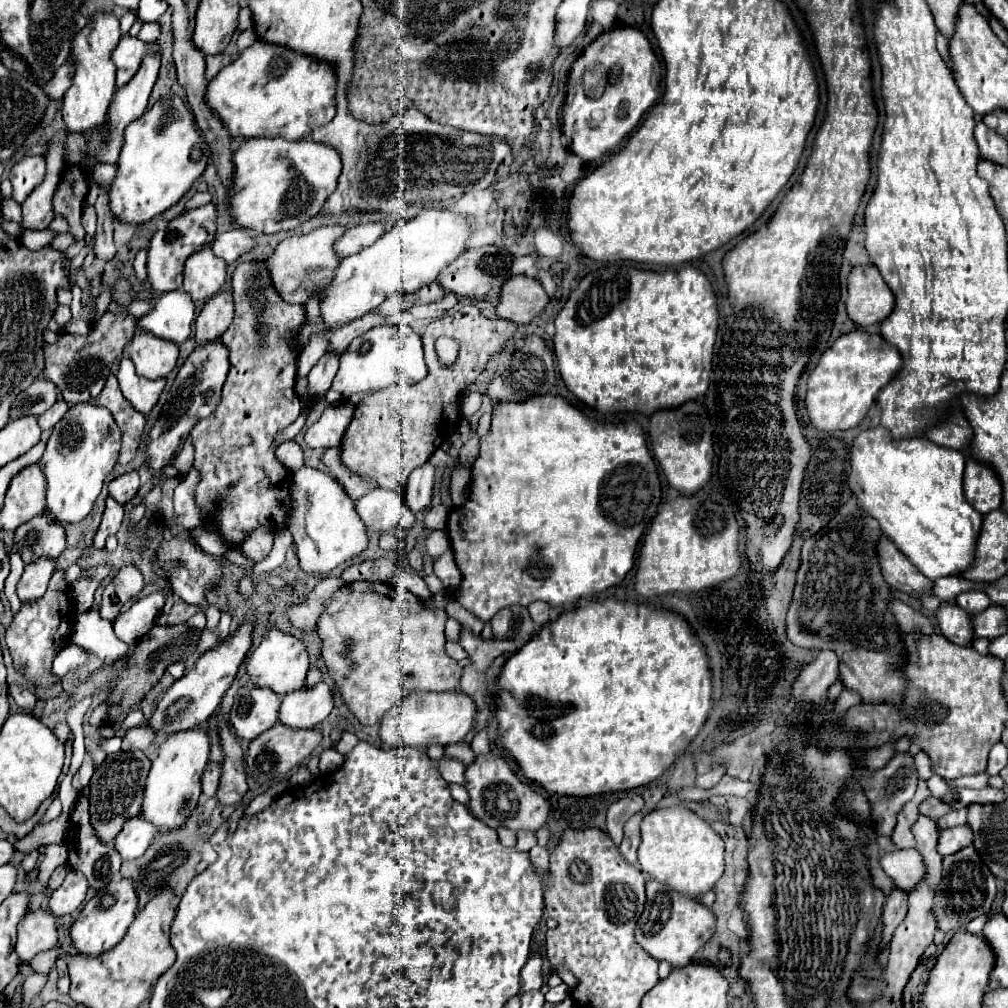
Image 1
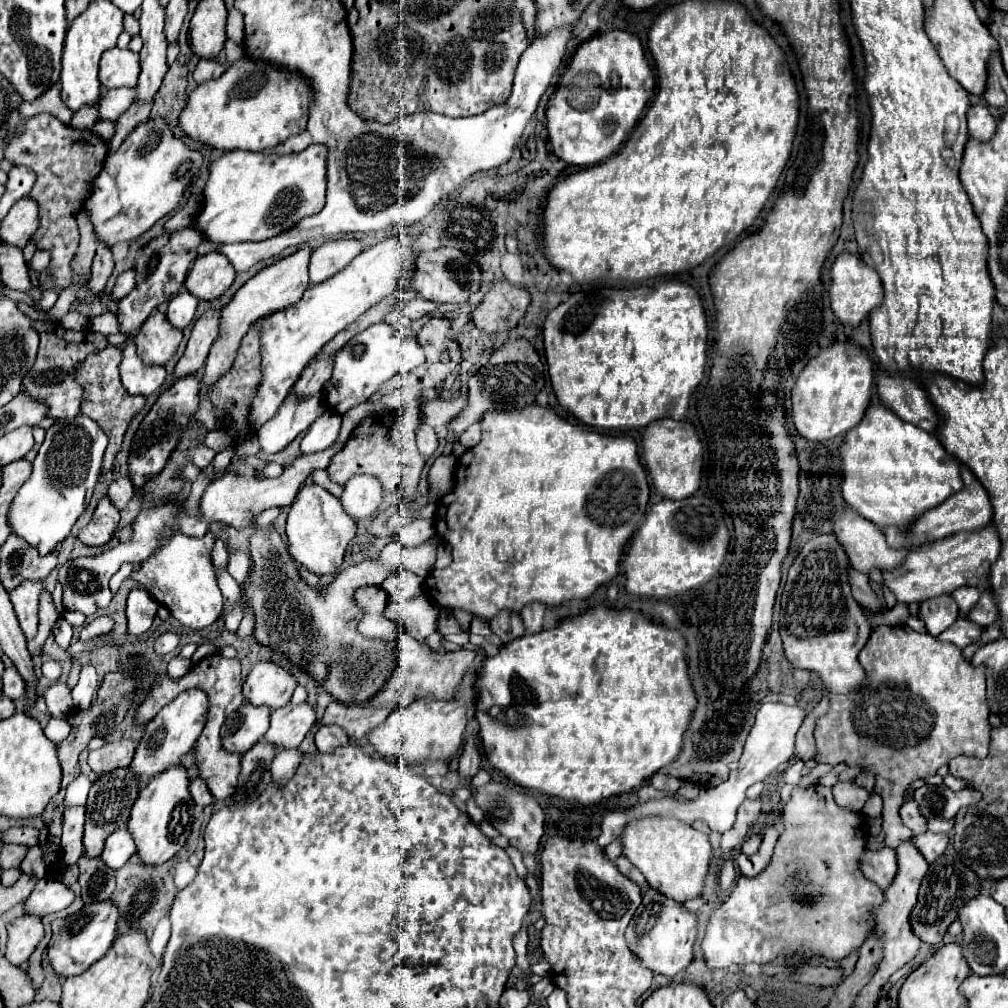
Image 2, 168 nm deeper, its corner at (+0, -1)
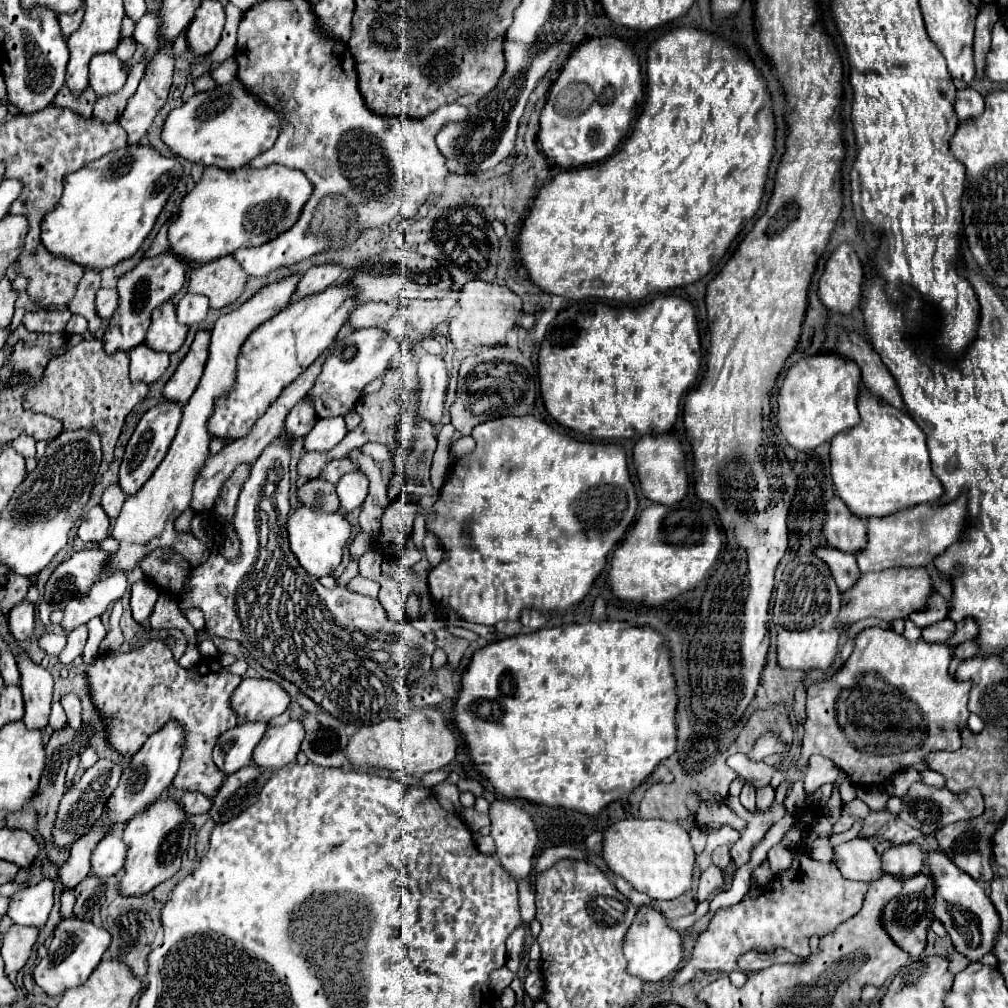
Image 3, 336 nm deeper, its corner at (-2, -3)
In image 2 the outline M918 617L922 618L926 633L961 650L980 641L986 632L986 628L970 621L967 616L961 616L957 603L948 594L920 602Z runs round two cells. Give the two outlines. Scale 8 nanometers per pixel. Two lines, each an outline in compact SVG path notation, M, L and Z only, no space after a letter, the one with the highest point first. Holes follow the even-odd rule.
M943 594L920 602L918 617L922 618L926 633L938 637L957 622L960 612L952 595Z
M960 615L957 622L953 623L949 630L945 630L944 634L939 635L938 638L940 641L951 643L962 650L964 647L980 641L985 632L986 628L970 621L967 616Z

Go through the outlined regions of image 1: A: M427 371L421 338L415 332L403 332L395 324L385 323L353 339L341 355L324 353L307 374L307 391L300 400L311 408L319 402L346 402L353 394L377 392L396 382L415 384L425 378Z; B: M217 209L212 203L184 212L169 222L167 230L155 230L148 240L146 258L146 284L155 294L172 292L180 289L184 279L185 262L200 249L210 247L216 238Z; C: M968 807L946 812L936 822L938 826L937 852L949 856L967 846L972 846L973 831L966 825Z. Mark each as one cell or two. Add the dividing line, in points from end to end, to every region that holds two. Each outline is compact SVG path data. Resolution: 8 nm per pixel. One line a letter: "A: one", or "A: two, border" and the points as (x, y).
A: two, border (340, 355), (338, 357), (336, 374), (323, 395), (324, 401)
B: one
C: two, border (965, 825), (960, 824), (938, 829)

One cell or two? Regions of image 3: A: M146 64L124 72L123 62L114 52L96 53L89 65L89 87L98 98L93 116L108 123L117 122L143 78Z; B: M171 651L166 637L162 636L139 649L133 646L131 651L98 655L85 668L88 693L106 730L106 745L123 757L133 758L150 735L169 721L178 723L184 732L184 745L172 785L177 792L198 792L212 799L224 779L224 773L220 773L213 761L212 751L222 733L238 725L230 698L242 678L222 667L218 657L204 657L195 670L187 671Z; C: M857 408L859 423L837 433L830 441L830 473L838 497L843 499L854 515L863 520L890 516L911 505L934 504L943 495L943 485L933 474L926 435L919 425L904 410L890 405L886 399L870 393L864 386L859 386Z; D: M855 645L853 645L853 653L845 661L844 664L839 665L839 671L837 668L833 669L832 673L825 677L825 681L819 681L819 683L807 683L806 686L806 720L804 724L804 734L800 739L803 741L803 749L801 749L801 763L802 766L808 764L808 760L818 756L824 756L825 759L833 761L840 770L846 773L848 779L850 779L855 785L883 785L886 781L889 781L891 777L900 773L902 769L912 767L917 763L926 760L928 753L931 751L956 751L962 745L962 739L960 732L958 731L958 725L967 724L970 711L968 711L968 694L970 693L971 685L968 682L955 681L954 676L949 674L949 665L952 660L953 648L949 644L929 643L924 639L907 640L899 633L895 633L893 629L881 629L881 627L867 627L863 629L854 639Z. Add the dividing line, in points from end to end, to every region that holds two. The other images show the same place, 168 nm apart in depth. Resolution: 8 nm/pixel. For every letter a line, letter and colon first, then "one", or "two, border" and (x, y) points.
A: two, border (128, 73), (123, 86), (113, 93), (98, 97)
B: one
C: one
D: one

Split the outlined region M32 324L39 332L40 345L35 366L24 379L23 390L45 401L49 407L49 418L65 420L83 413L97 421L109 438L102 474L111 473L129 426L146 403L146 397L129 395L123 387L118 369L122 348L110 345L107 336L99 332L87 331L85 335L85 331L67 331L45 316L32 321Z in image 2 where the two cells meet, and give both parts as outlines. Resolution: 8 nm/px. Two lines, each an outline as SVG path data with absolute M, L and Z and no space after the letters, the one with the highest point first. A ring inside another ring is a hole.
M43 316L40 320L32 321L34 330L39 332L40 345L35 366L24 379L23 390L34 398L45 401L49 407L47 416L54 420L71 419L80 413L84 398L84 387L77 381L81 363L88 355L100 353L108 347L107 336L87 331L67 331L60 324Z
M112 344L108 345L100 353L88 355L85 362L81 363L80 371L77 374L77 381L84 387L80 413L97 421L109 438L109 444L103 458L102 474L111 473L113 470L115 459L122 450L124 437L129 426L133 418L143 410L146 403L146 397L129 395L129 392L125 391L118 369L121 359L122 348L114 347Z

